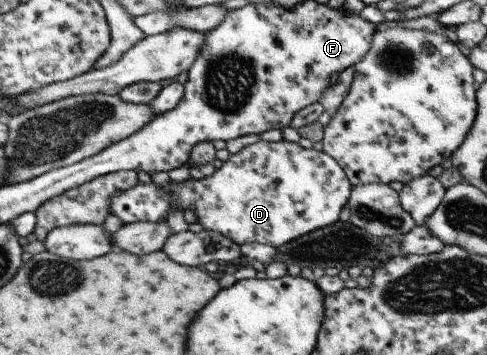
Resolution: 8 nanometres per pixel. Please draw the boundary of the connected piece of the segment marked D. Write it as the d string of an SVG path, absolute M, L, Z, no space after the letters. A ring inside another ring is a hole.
M282 139L279 142L249 143L240 153L231 154L224 165L211 176L199 181L190 178L184 184L172 182L168 189L152 182L148 185L138 183L134 189L121 191L112 197L111 211L124 224L140 221L162 223L167 221L172 209L194 207L197 221L204 225L204 230L220 232L238 245L260 242L279 248L315 232L316 229L326 228L340 221L340 213L351 200L352 191L353 185L346 171L335 158L324 151L304 149L302 145Z

